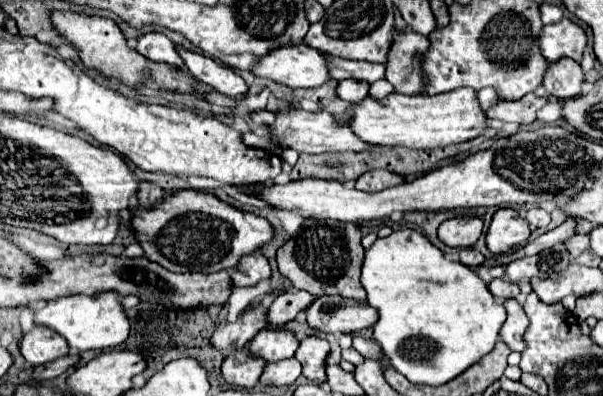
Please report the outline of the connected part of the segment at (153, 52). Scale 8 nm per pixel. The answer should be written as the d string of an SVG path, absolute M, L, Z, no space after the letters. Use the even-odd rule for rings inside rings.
M146 32L146 34L138 36L134 42L134 50L140 52L142 56L146 56L148 60L154 60L154 62L166 62L166 64L172 64L176 68L184 66L174 44L160 32Z

